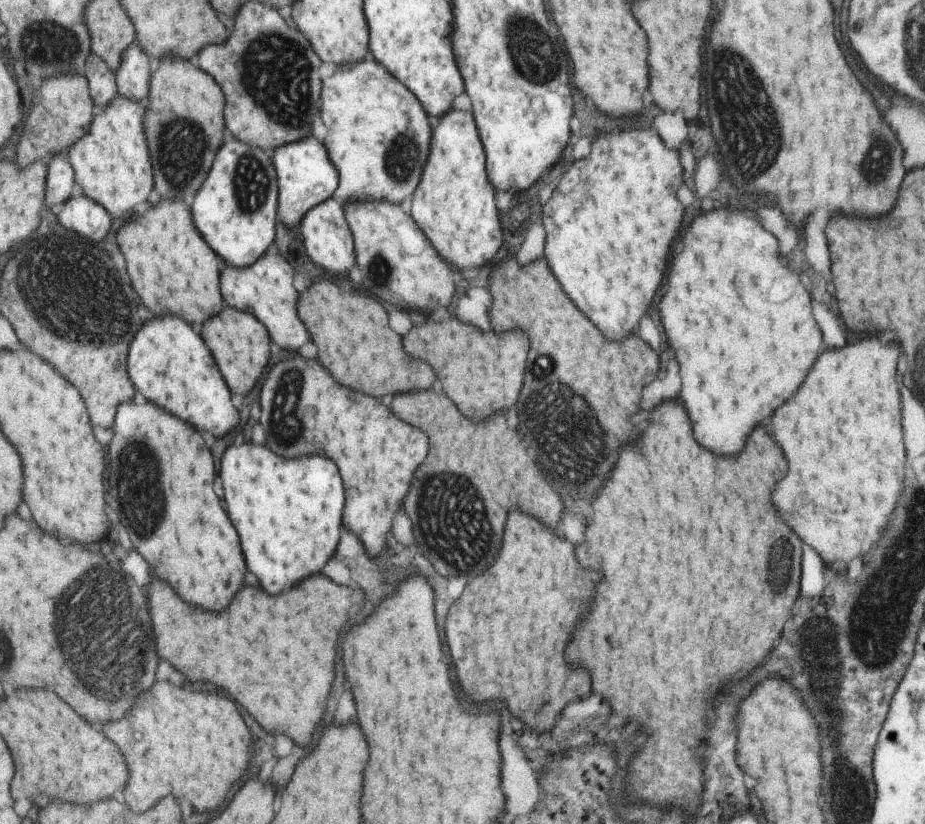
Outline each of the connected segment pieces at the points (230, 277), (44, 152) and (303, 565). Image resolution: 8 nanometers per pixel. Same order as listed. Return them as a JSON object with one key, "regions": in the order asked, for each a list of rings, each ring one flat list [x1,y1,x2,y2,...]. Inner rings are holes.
{"regions":[[[282,254,264,255,254,266,246,269,226,266,224,270,224,298,234,308,254,312,268,327,271,337,282,348,298,352,312,338,310,338,306,324,300,320,300,312,298,312,300,292,296,290,294,280,296,280,296,270]],[[86,74,62,75,44,83,41,95,31,110,25,127,25,135,18,146,16,159,23,173,38,161,48,161,55,155,67,155,72,147,79,144,89,134,95,121,95,99,91,93,91,83]],[[256,444,230,448,224,456,222,480,226,482,228,512,236,526,240,526,240,536,244,538,244,552,248,554,250,570,260,578,262,586,270,594,282,594,290,586,320,574,328,562,336,556,342,528,344,528,344,508,346,508,346,486,342,474,334,460,326,456,306,456,300,460,284,460,270,448]]]}

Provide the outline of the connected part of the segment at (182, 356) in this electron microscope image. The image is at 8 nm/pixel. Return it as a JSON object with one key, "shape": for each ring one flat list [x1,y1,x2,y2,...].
{"shape":[[176,316,160,318,144,326,140,332,140,338,136,338,136,346,132,346,132,358,129,360,129,370,137,390,142,392,148,400,162,406,164,410,176,414,178,418,184,418,192,426,196,426,202,432,210,432,214,436,226,438,240,426,240,410,234,406,232,390,222,376,222,370,218,368,218,362,204,342,204,338,184,320]]}

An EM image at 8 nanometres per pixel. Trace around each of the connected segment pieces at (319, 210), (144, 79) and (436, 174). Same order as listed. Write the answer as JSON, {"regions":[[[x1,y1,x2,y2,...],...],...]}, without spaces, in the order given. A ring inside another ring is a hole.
{"regions":[[[334,198,312,209,301,226,301,232,305,238,303,242,311,260,324,266,328,272,332,272,336,276,346,276,356,264,356,260,354,260,355,246,352,246,353,234,350,234,349,224,344,202]],[[140,43,128,49,123,66,116,72,120,94,139,103,147,103,151,98,152,70,156,68,152,64,156,63]],[[452,110,444,122,436,119,436,142,432,142,432,162,424,174,424,186,412,198,412,218,424,226,439,254,456,270,488,264,500,250,502,226,494,202,494,188,486,178,486,156,474,118,470,112]]]}

